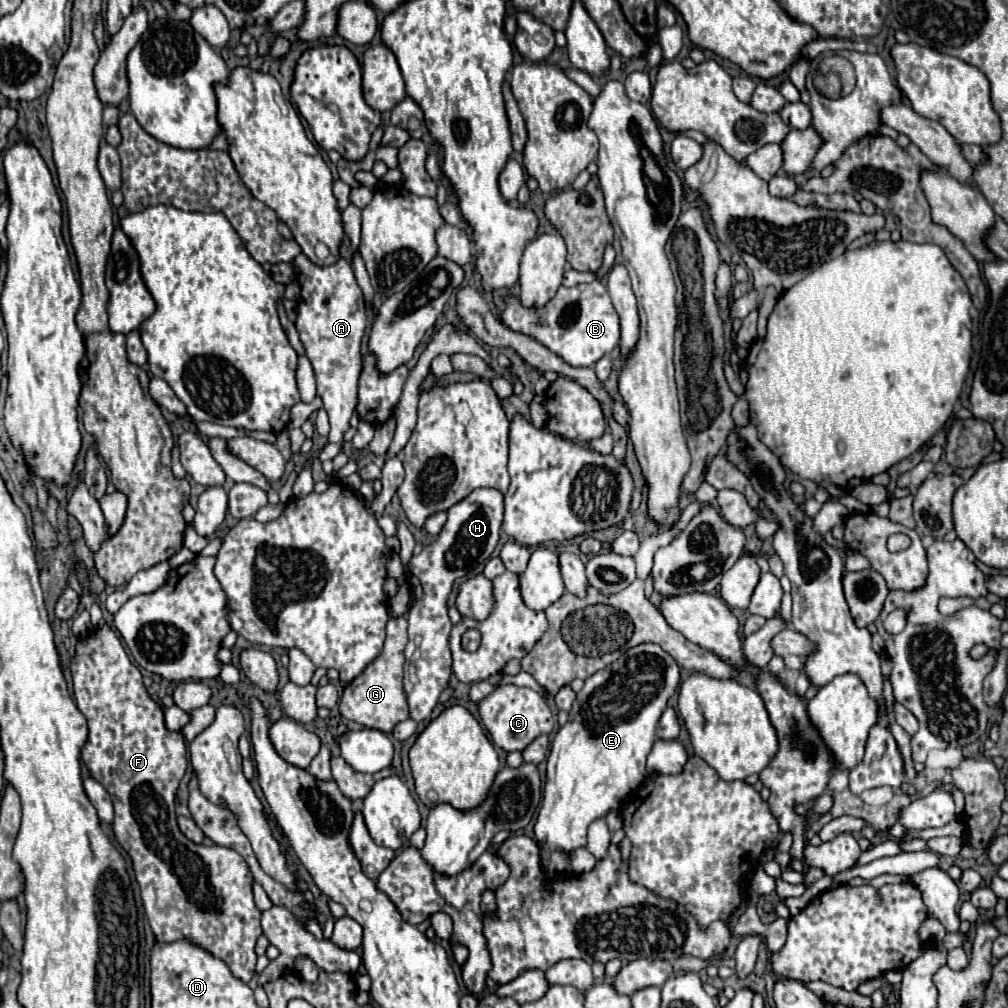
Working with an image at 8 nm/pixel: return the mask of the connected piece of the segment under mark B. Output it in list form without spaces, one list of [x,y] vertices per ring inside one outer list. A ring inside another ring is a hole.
[[[596,279],[576,287],[560,287],[558,293],[544,307],[524,307],[516,295],[502,297],[506,307],[502,311],[502,323],[516,333],[538,339],[554,355],[562,357],[572,367],[590,367],[602,355],[610,353],[620,341],[620,323],[612,307],[606,287]]]

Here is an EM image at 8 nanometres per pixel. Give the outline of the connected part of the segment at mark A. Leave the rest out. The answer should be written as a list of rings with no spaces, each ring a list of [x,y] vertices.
[[[298,255],[294,261],[294,277],[296,283],[300,285],[300,295],[298,295],[298,319],[296,319],[296,329],[300,333],[300,341],[306,347],[306,357],[310,359],[314,373],[316,373],[316,383],[318,383],[318,395],[324,401],[324,409],[330,417],[330,435],[328,435],[328,445],[322,449],[322,453],[318,455],[320,461],[326,459],[334,459],[340,453],[342,447],[342,435],[344,431],[350,427],[350,417],[358,405],[358,379],[360,379],[360,371],[362,371],[362,337],[366,331],[366,309],[364,309],[364,299],[362,299],[362,291],[354,279],[354,273],[350,269],[350,263],[340,257],[334,265],[328,267],[318,267],[314,263],[310,263],[310,259],[306,259],[306,255]]]

